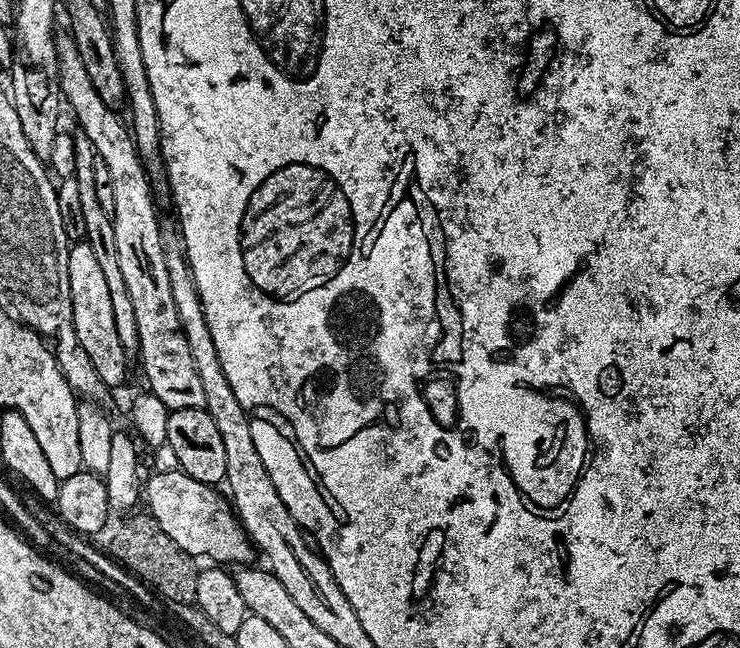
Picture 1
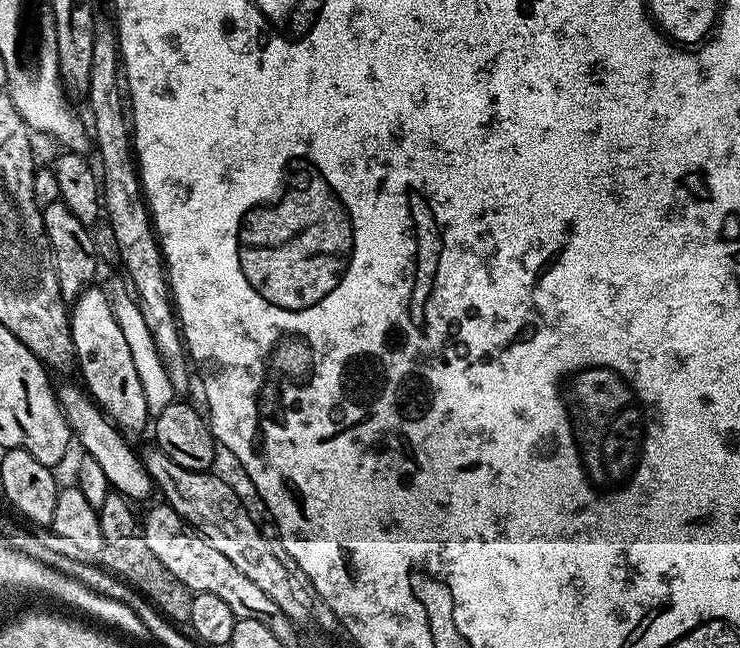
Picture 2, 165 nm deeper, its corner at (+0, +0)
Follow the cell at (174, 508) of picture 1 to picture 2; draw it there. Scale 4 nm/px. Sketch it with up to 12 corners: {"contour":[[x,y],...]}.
{"contour":[[79,383],[56,401],[77,445],[129,501],[154,492],[144,461]]}

